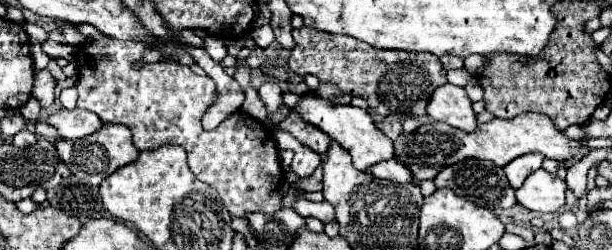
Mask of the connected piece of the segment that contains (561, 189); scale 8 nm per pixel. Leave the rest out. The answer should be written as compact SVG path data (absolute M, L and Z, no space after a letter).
M538 169L528 175L524 185L516 189L516 201L530 211L552 213L566 203L566 181L554 173Z

